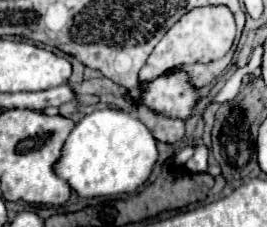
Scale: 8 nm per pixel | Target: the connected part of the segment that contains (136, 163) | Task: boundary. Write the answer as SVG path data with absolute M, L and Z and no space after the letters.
M102 109L86 115L68 135L56 173L70 183L80 197L132 193L146 183L158 161L156 139L148 127L132 113Z

